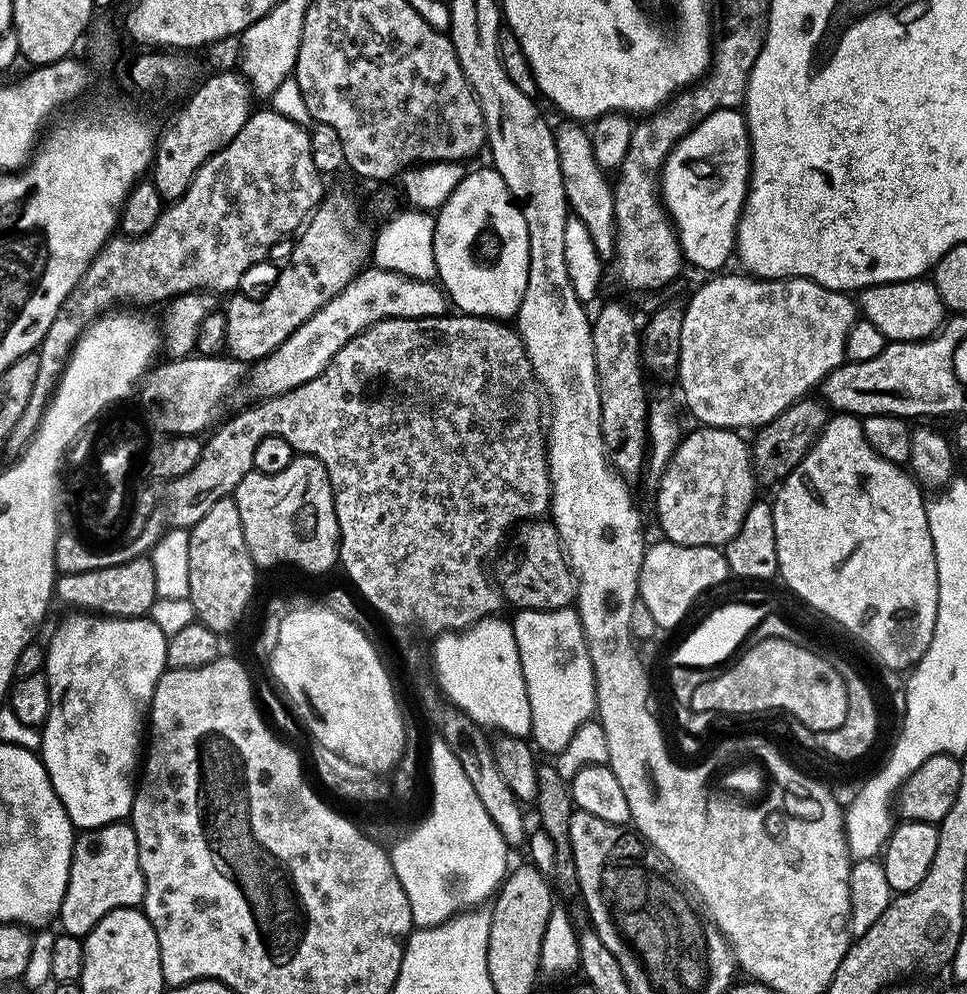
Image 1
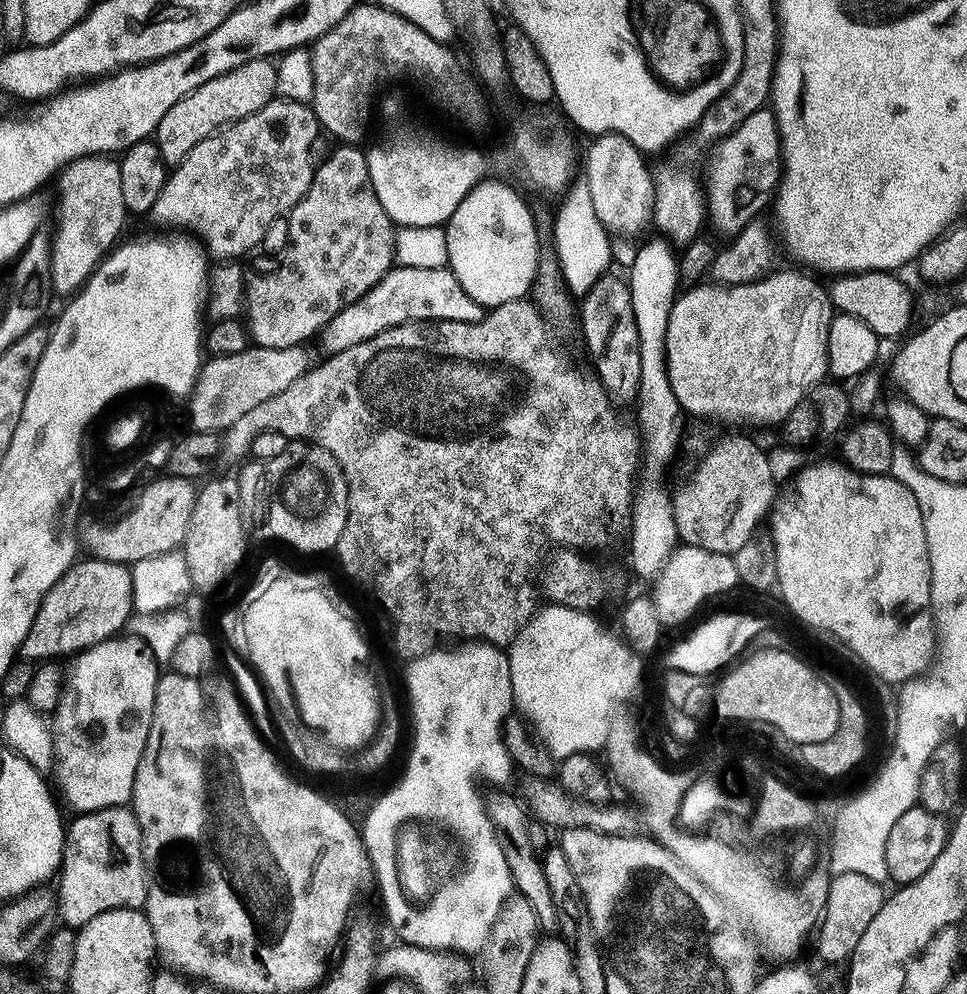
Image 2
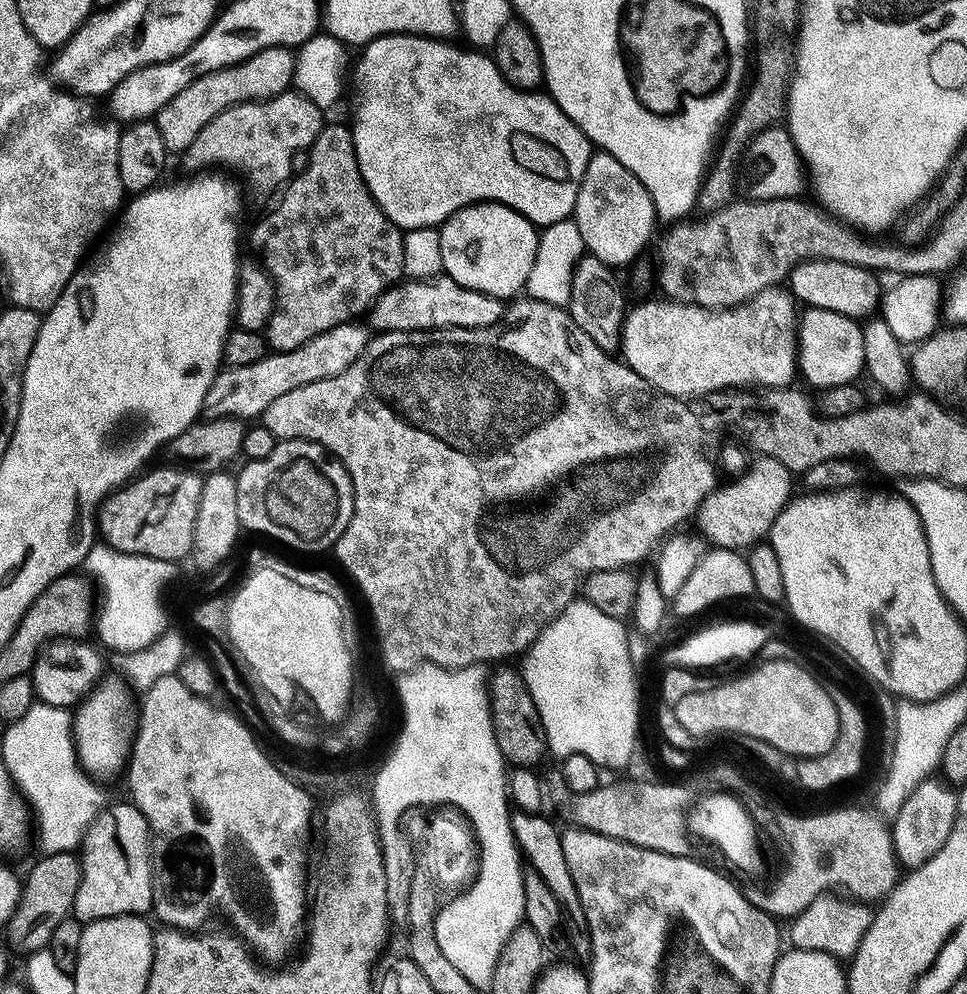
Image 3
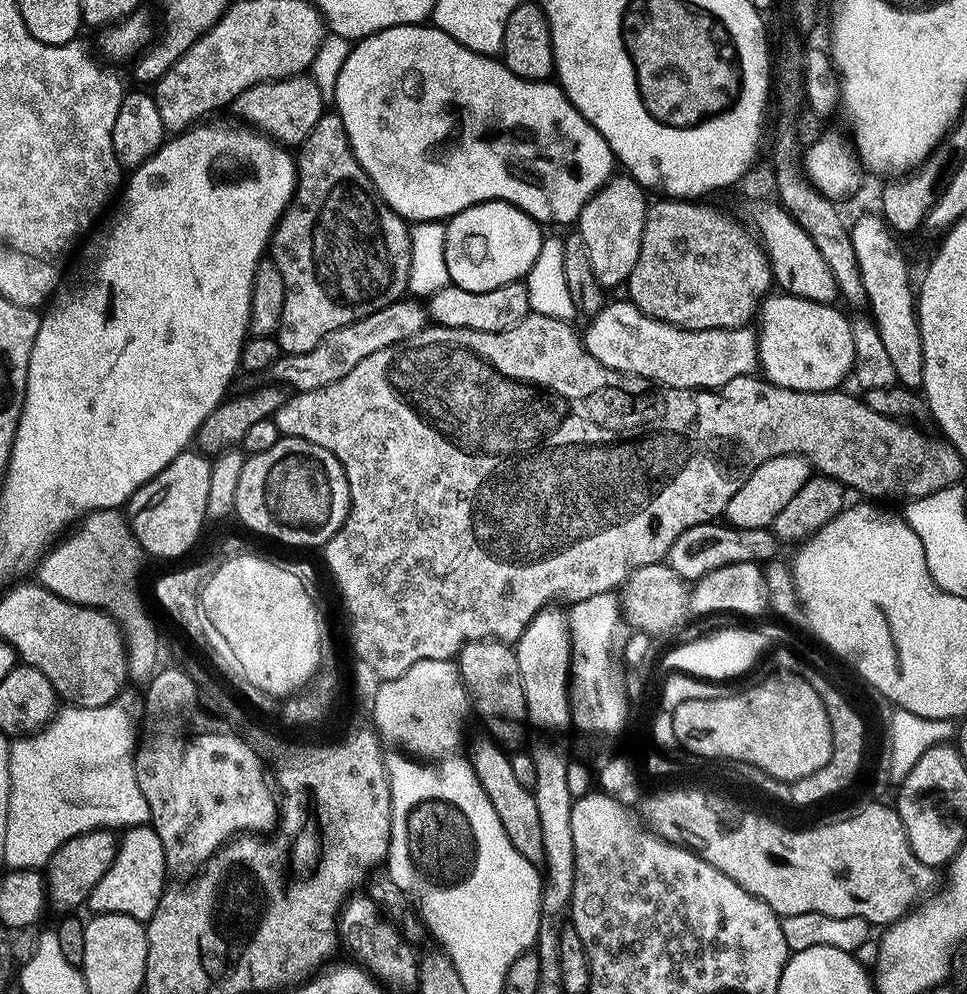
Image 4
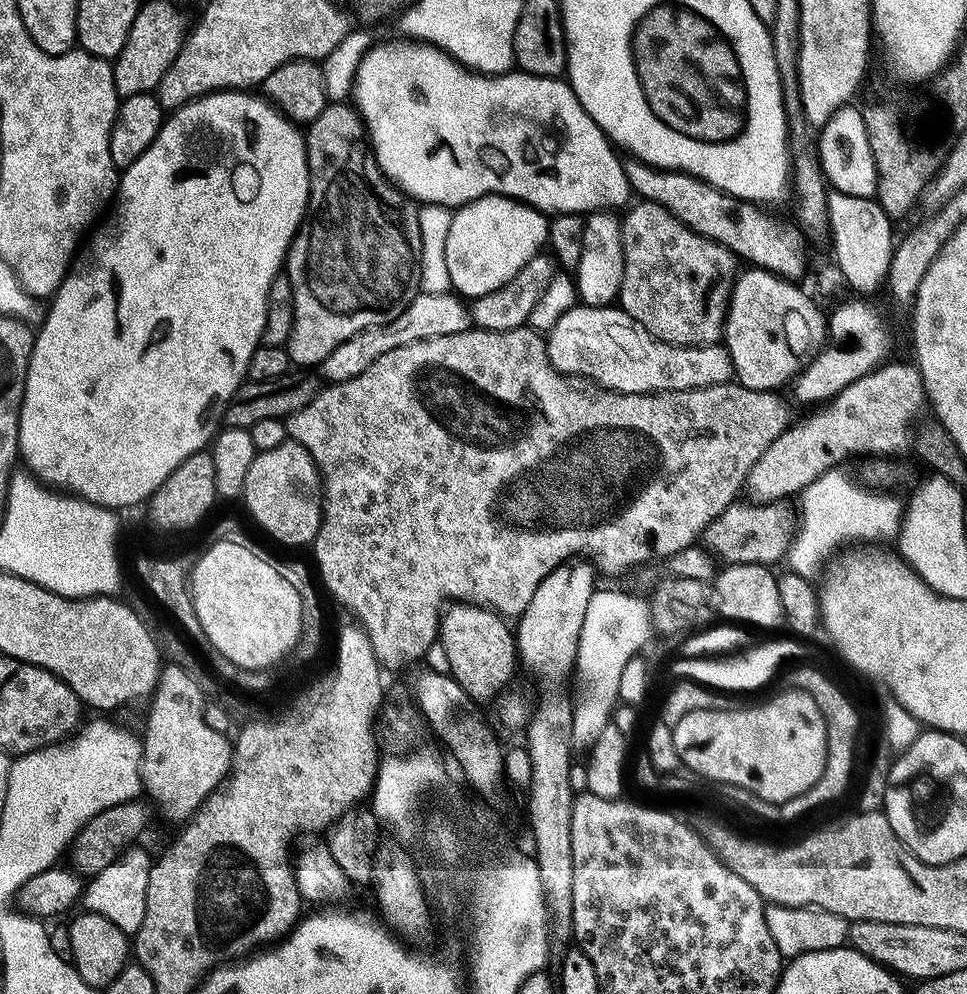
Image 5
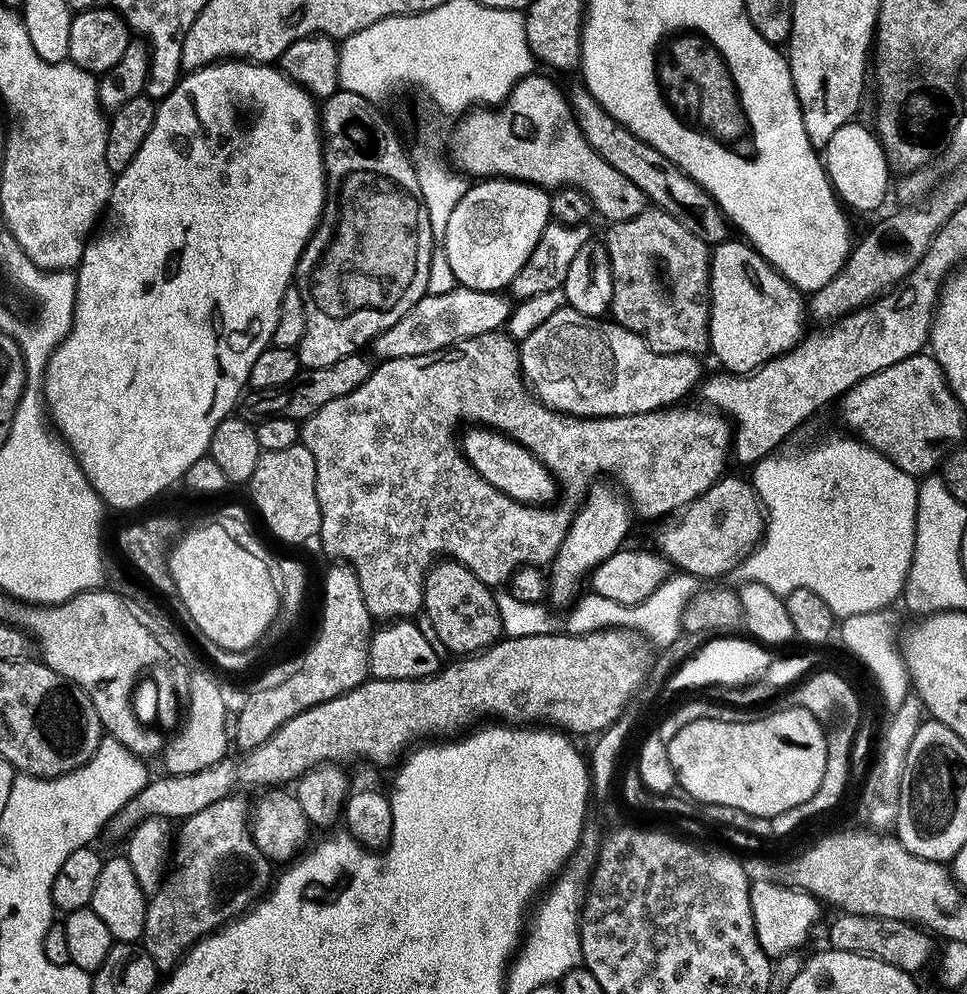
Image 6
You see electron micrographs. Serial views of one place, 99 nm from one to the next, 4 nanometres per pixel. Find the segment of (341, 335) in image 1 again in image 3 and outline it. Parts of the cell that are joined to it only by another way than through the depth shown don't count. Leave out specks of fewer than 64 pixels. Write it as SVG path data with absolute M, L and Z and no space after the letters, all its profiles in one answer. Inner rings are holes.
M439 274L428 279L408 278L393 284L374 301L366 320L373 329L376 327L377 333L424 332L428 328L485 328L504 319L505 307L501 297L470 290L447 274Z

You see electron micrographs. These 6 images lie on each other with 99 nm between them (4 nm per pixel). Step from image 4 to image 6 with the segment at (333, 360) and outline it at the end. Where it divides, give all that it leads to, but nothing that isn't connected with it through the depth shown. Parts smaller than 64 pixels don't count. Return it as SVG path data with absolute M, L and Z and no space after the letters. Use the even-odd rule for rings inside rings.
M455 286L448 293L426 294L394 326L373 338L370 352L377 361L410 358L437 352L457 344L459 340L475 340L482 334L501 331L512 316L514 304L503 291L483 292Z

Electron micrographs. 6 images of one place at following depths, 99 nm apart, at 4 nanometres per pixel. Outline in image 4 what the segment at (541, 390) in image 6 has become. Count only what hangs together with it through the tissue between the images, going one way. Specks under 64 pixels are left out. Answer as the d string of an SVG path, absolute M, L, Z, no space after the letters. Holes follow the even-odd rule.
M621 298L605 303L601 312L596 313L587 321L588 329L583 329L582 339L584 349L602 366L610 366L610 370L619 370L634 376L641 376L643 380L651 380L661 386L670 388L721 388L730 378L747 376L755 373L758 368L756 355L757 333L751 332L751 327L715 328L714 330L686 330L661 320L647 316L638 310L635 304Z

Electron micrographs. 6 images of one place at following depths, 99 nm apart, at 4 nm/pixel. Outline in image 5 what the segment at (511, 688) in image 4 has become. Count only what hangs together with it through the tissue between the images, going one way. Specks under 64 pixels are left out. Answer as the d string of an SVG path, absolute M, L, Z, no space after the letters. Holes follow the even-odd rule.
M452 602L440 614L438 640L450 662L448 675L456 679L462 690L475 702L491 701L497 693L507 689L518 669L516 634L510 624L508 628L508 624L505 617L485 608L483 604Z

